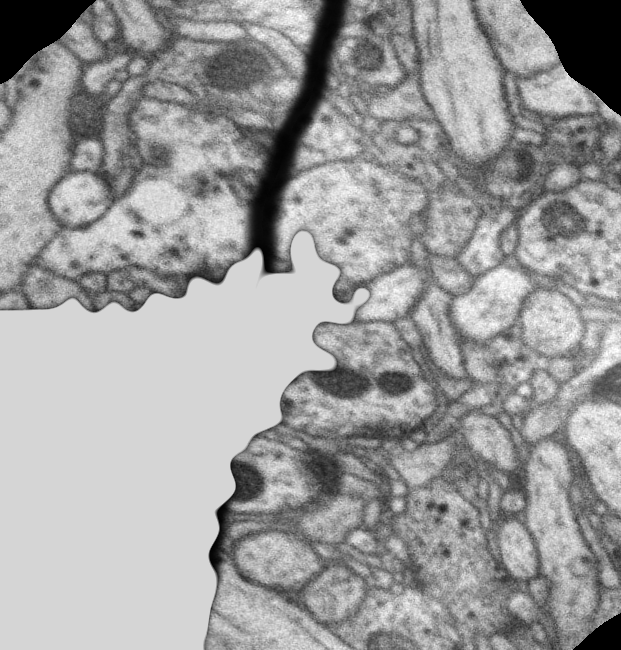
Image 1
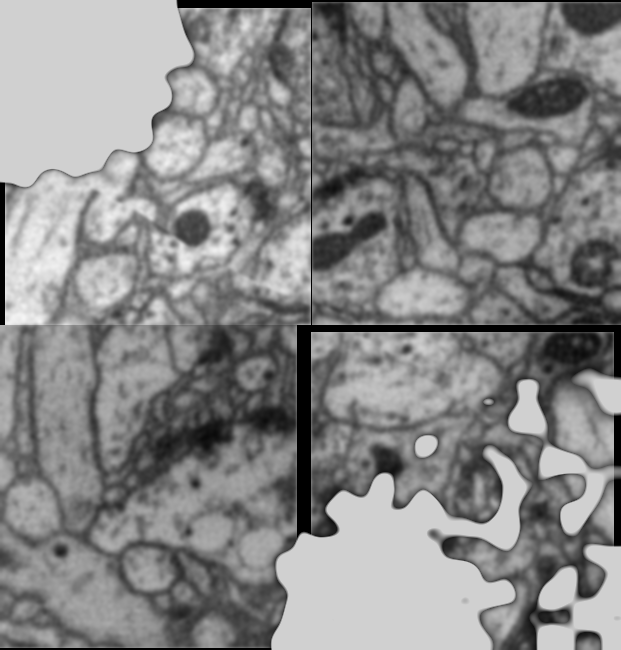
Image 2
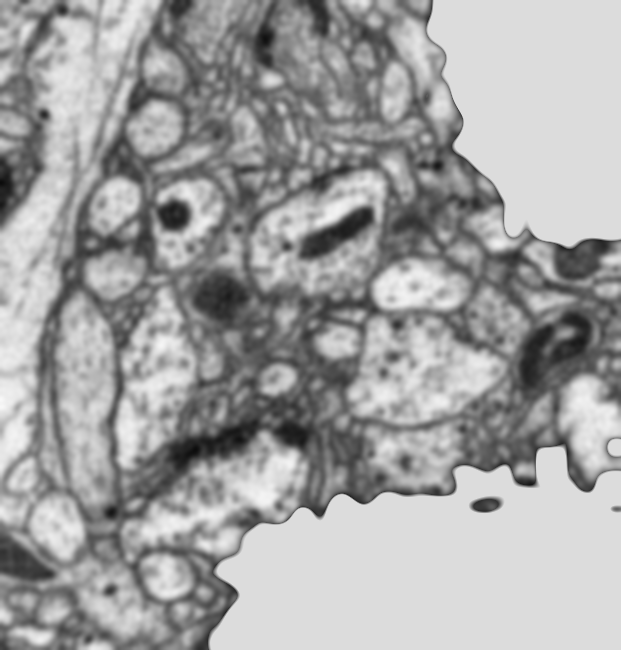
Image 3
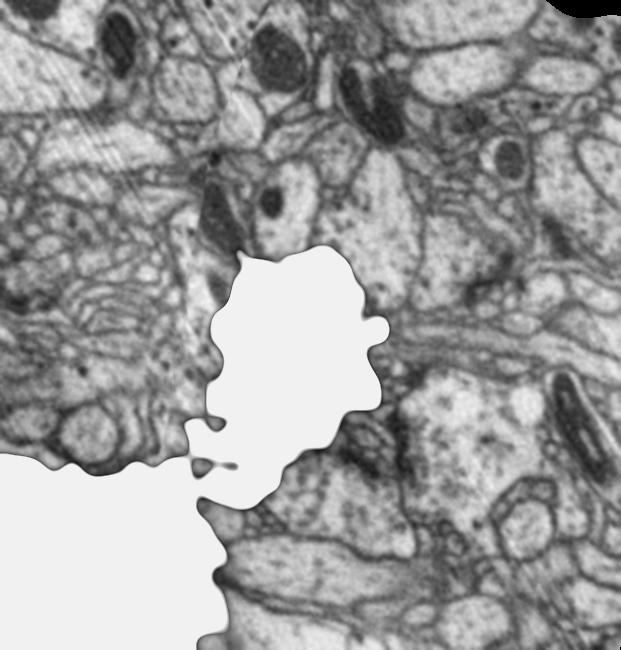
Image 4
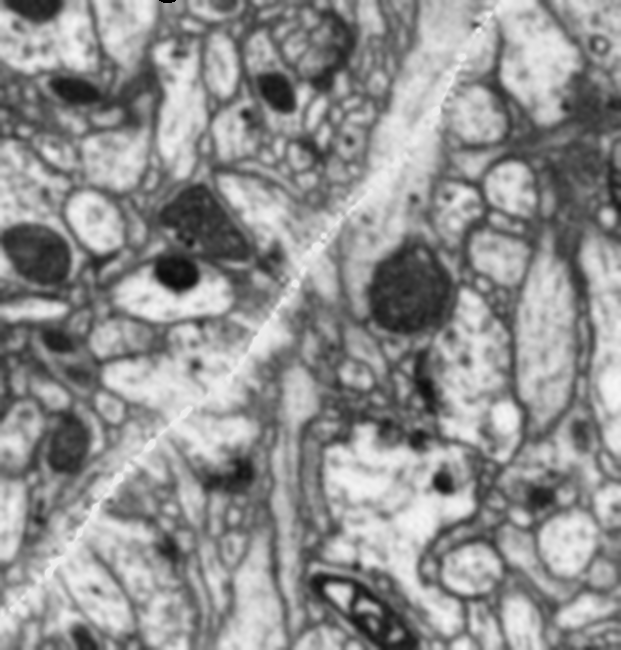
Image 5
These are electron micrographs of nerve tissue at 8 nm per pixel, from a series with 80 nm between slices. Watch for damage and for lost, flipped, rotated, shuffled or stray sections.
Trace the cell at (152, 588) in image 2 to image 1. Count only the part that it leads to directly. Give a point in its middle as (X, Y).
(80, 196)

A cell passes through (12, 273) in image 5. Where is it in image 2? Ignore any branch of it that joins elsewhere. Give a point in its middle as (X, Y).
(606, 232)

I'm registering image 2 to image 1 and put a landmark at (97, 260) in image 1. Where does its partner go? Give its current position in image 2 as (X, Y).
(134, 511)

